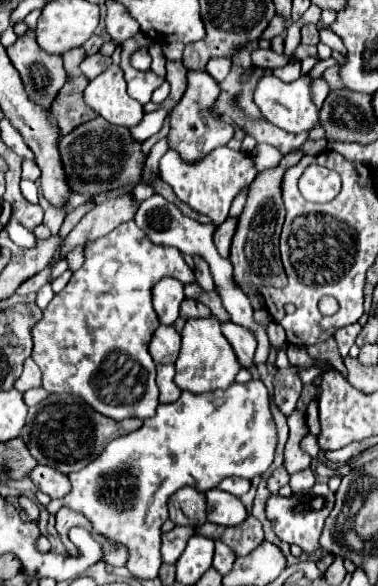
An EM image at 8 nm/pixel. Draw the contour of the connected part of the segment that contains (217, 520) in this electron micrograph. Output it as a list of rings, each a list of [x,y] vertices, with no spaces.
[[[208,490],[208,522],[220,526],[238,526],[248,518],[248,510],[240,502],[240,498],[222,492],[222,490]]]

